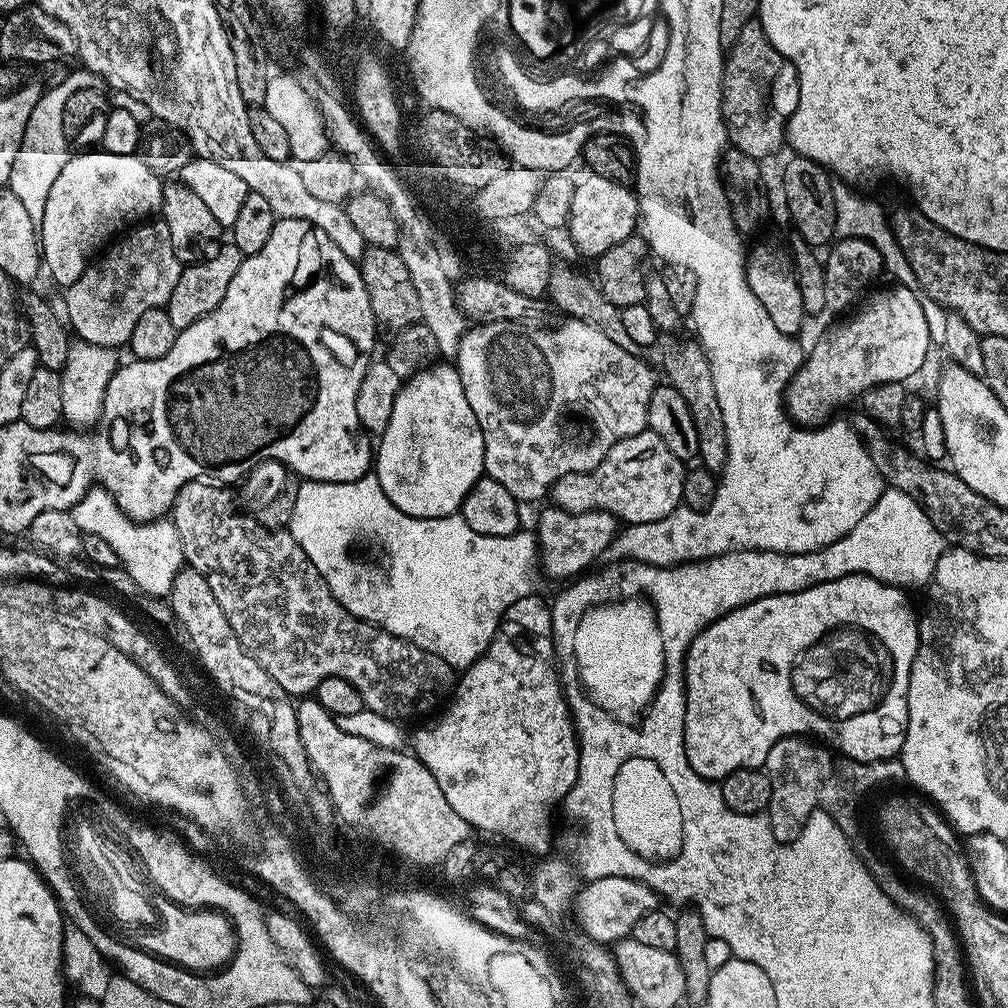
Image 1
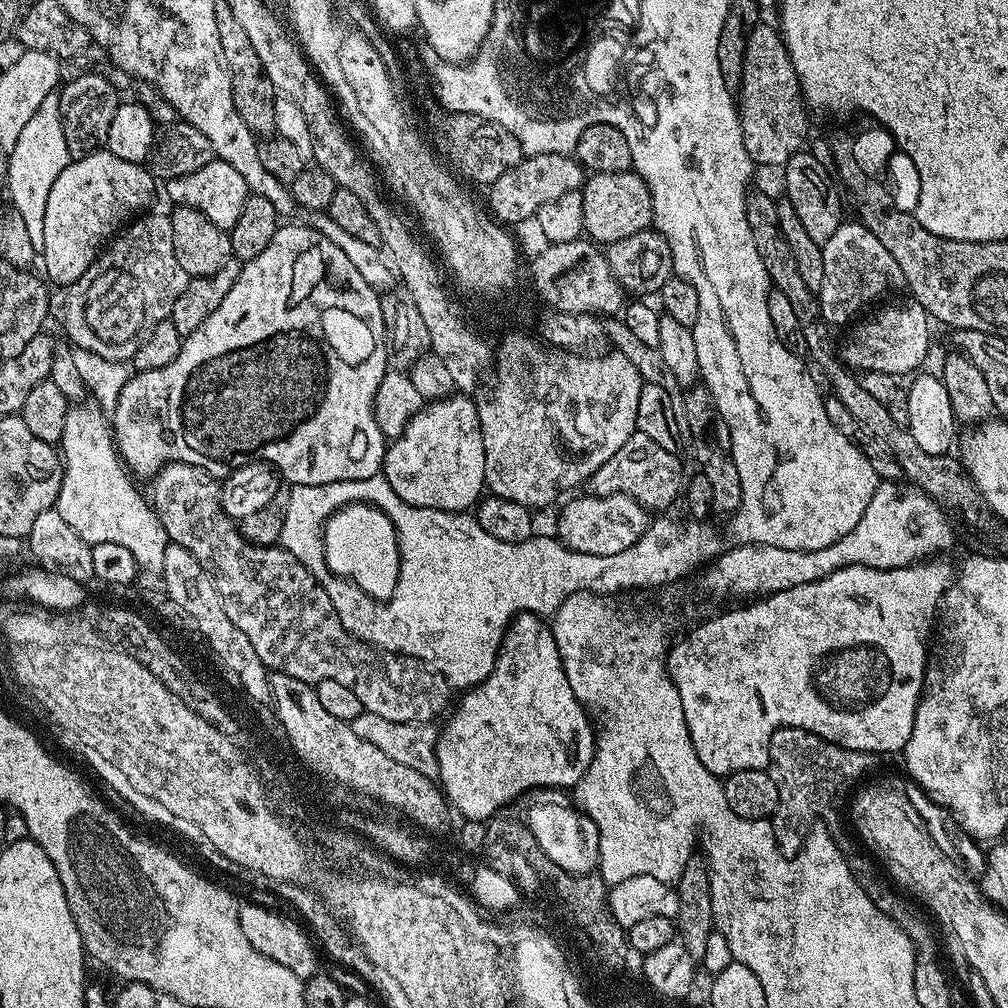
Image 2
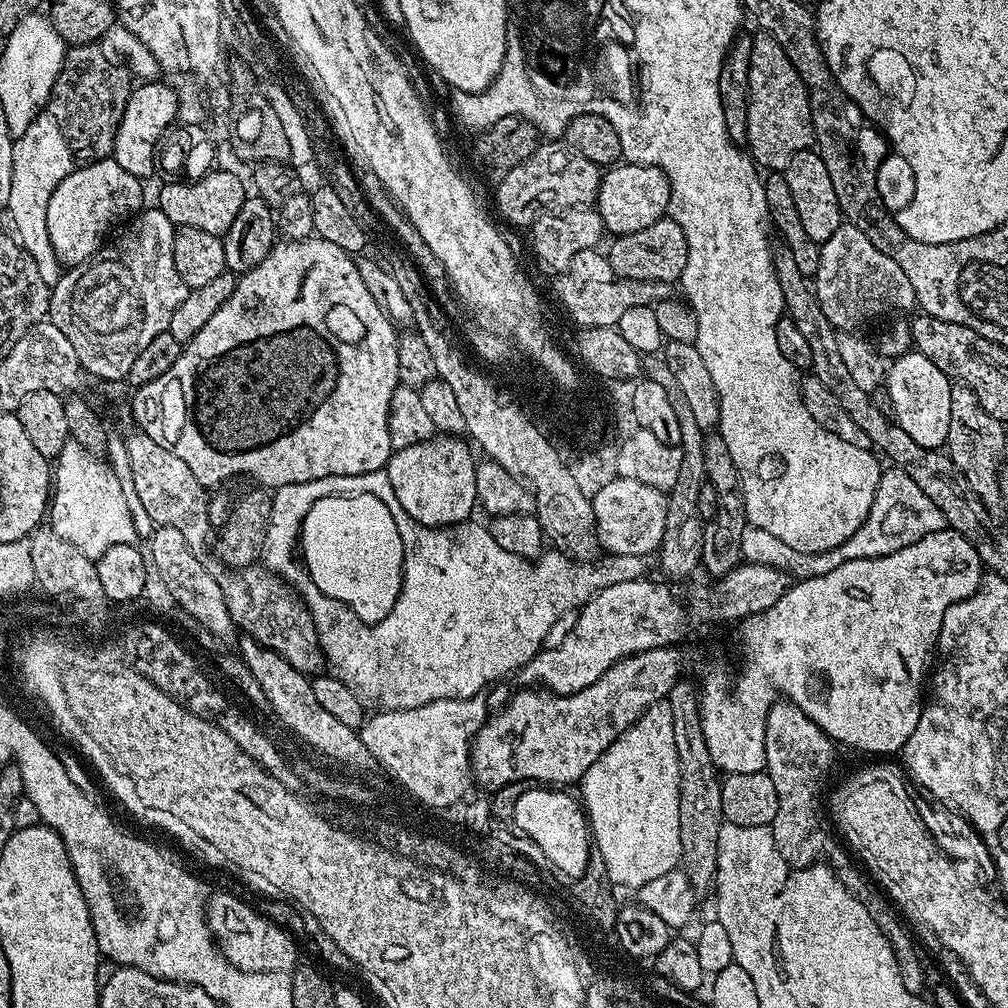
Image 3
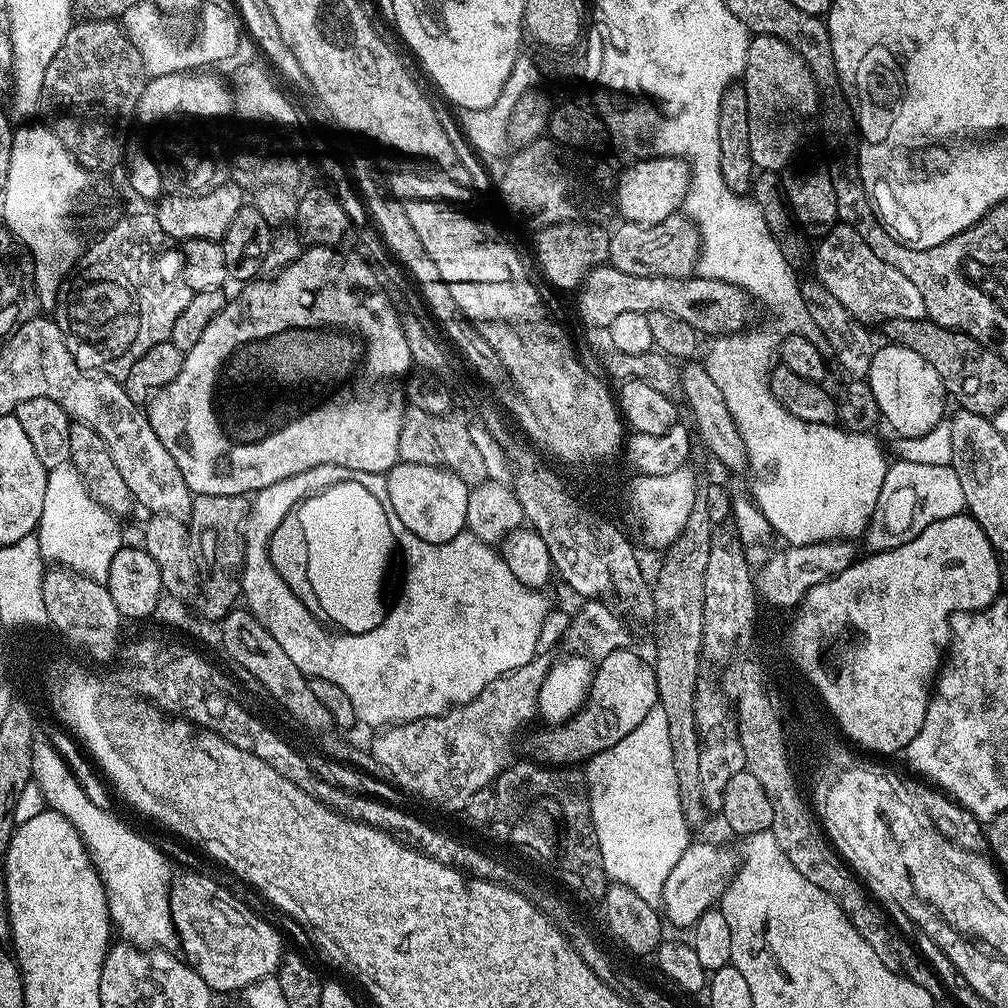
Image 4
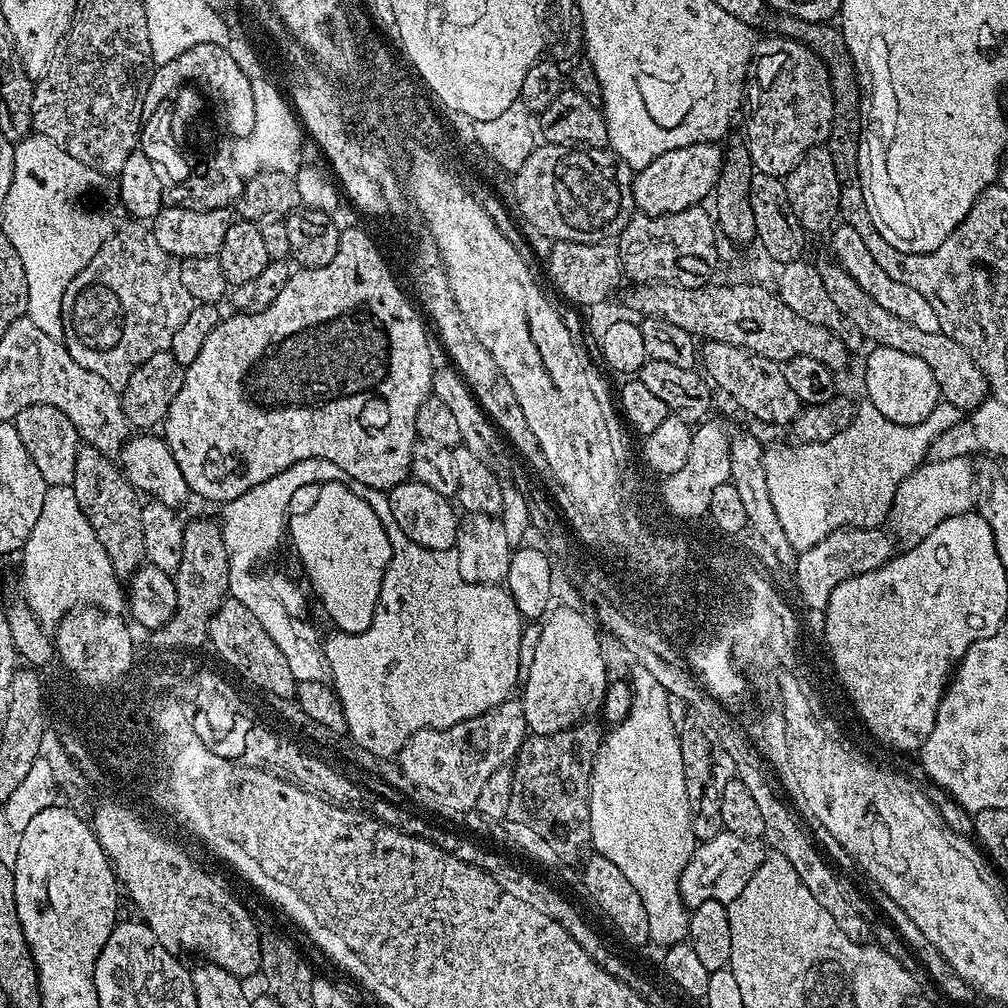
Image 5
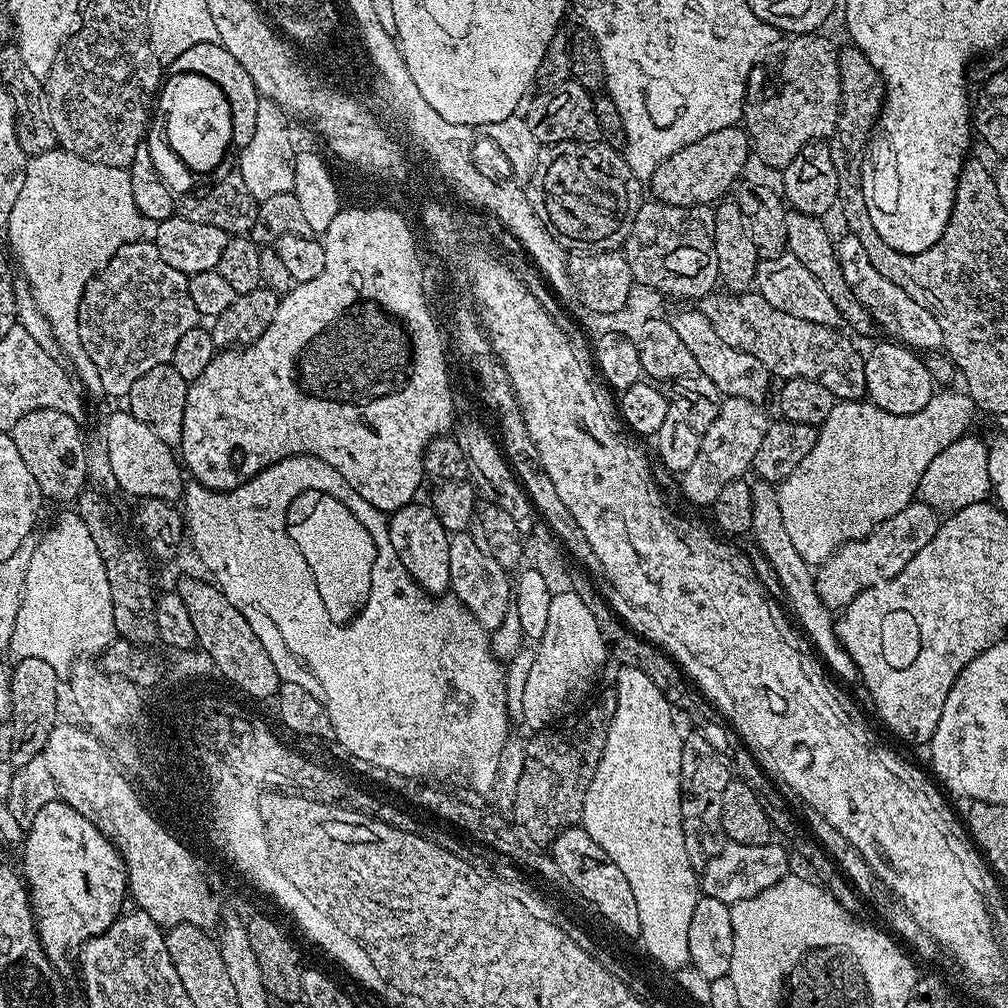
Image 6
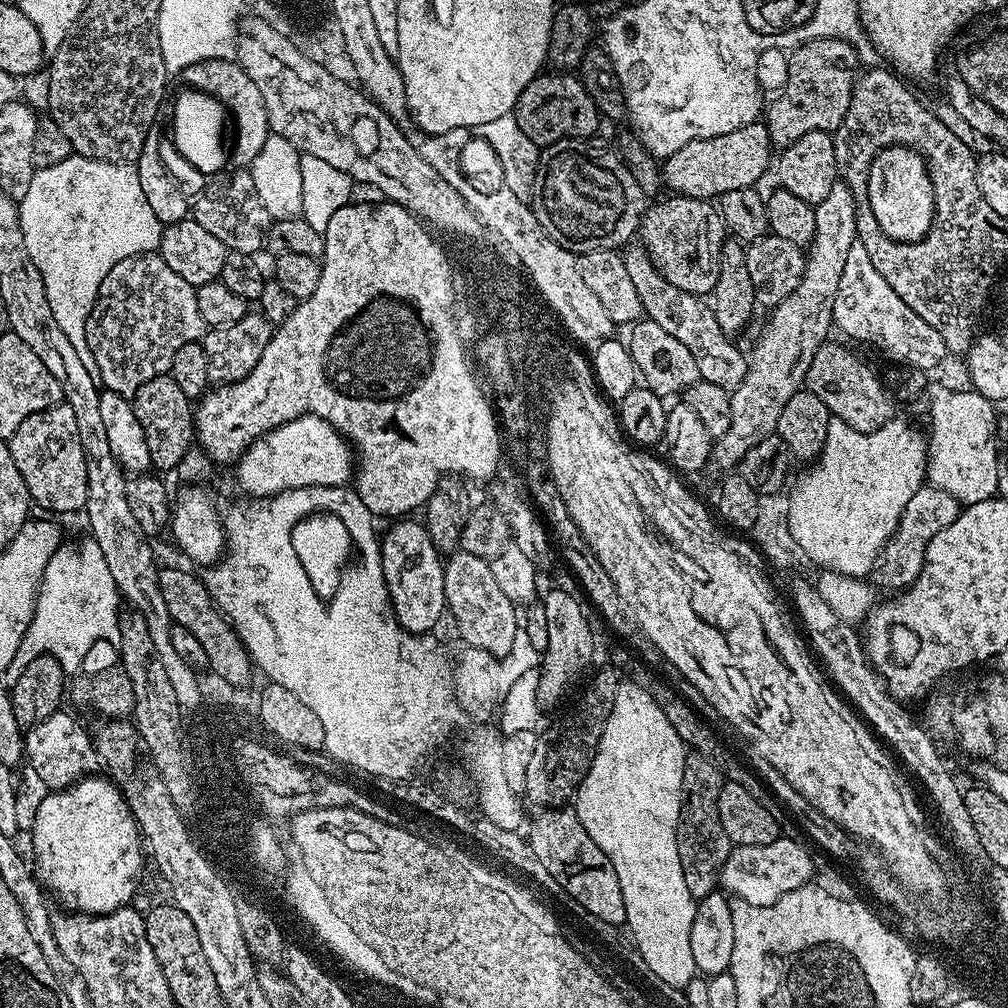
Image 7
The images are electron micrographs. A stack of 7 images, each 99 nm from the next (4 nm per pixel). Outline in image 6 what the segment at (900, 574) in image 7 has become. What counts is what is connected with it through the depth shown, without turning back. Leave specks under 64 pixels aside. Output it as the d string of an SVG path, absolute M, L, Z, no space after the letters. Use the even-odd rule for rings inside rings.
M923 502L907 504L898 514L886 518L868 536L846 542L838 551L815 569L818 598L828 608L842 610L854 597L870 586L878 586L902 574L910 566L910 558L934 538L942 523L941 513Z

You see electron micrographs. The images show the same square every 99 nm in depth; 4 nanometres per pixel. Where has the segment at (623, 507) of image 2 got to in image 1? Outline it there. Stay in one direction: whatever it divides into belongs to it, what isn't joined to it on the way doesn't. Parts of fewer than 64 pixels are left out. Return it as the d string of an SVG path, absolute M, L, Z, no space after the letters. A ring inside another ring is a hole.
M555 506L547 507L541 510L540 521L534 525L538 564L543 575L545 572L556 580L568 582L587 573L593 567L591 564L611 549L618 535L618 521L609 512L567 512Z

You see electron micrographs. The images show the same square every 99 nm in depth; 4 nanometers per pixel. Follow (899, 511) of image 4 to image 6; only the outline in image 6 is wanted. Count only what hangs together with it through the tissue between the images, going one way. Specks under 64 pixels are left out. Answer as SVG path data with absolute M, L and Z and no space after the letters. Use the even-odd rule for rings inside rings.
M961 435L922 474L919 499L941 514L951 514L971 504L978 504L989 499L992 491L989 467L987 466L988 444L976 436Z

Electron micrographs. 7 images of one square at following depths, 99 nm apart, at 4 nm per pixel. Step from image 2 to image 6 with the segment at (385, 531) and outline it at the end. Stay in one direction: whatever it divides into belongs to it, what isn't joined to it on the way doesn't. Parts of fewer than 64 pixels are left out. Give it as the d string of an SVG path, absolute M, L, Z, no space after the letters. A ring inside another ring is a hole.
M326 500L304 524L296 526L292 532L298 540L297 544L304 550L303 555L307 558L314 577L318 578L320 590L332 616L336 620L344 620L349 613L356 614L368 600L376 557L376 547L366 528L350 510L344 510L340 504Z

